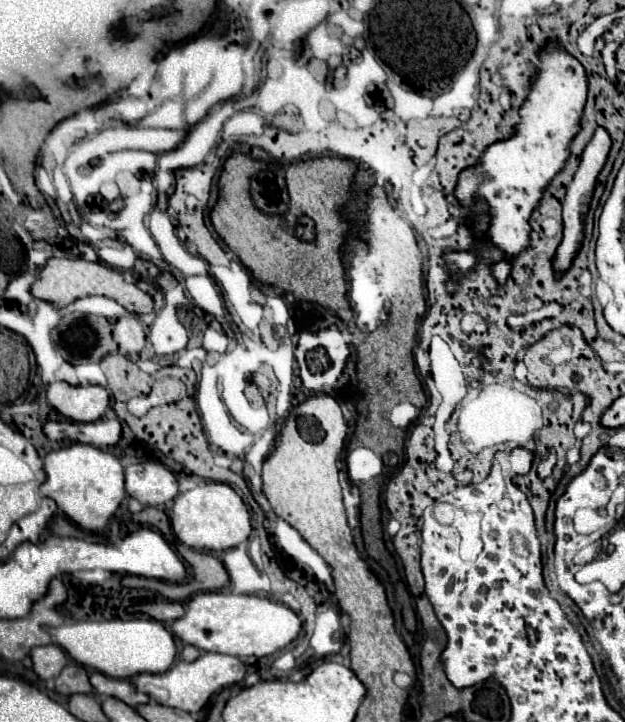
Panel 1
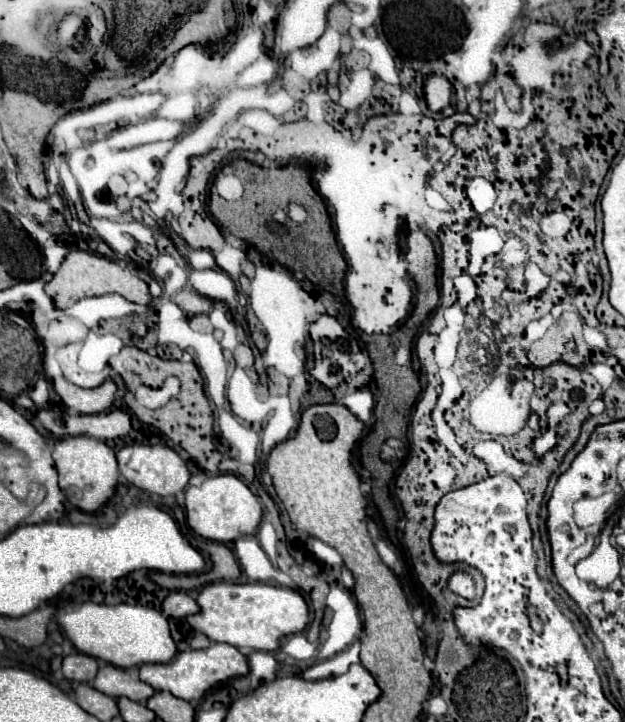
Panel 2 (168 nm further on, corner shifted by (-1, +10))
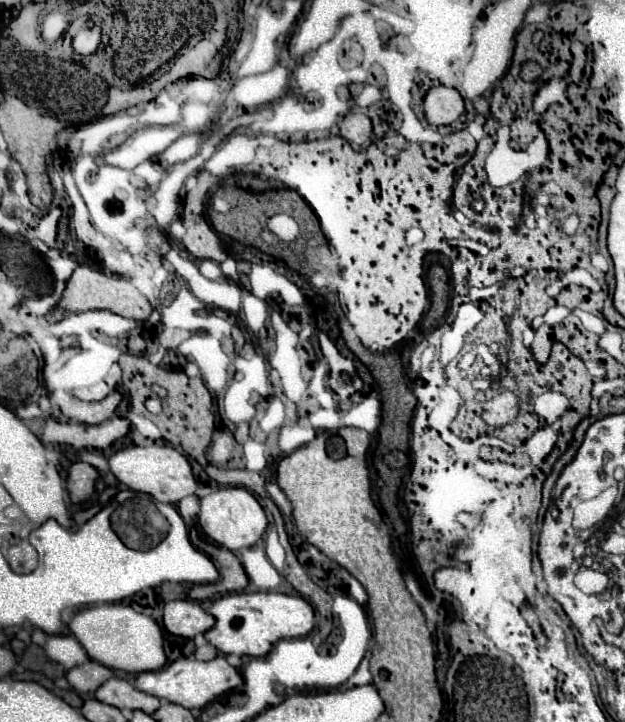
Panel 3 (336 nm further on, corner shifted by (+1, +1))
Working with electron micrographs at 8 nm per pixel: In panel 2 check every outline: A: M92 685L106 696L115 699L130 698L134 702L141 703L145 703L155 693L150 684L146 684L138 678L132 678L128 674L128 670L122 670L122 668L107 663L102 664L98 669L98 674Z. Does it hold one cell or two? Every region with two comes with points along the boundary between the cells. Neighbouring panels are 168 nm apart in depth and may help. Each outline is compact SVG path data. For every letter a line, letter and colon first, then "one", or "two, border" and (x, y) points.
A: one

